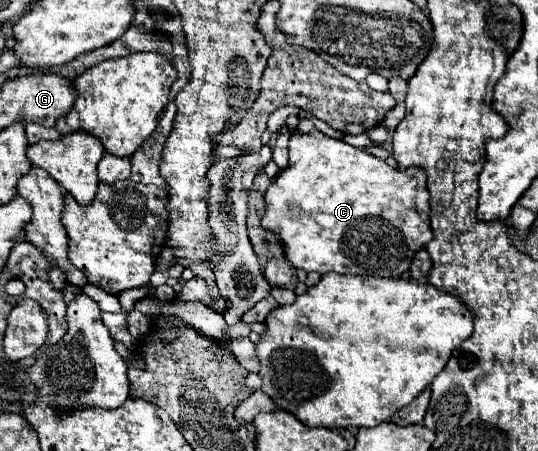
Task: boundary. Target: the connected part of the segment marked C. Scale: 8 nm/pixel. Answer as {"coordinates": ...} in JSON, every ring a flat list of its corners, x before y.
{"coordinates":[[310,119,298,123,288,149,290,165,272,179,266,193,266,215,262,217,262,227,280,235,288,261,296,269,316,271,320,275,328,271,362,277,406,275,412,257,434,237,430,229,430,193,426,189,428,175,424,169,392,167,364,149,324,135]]}

